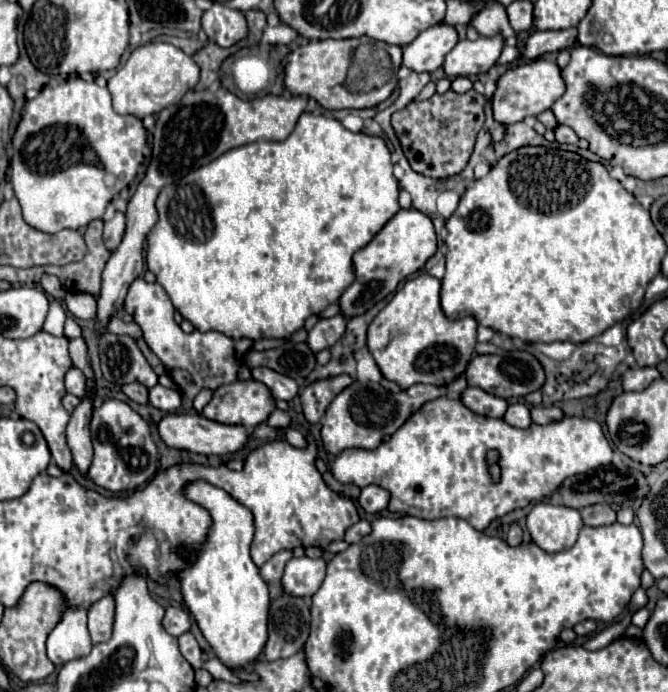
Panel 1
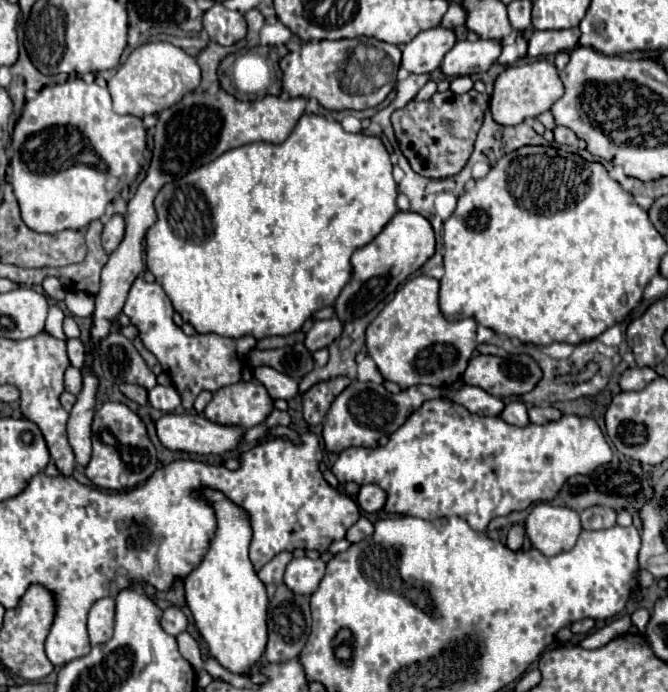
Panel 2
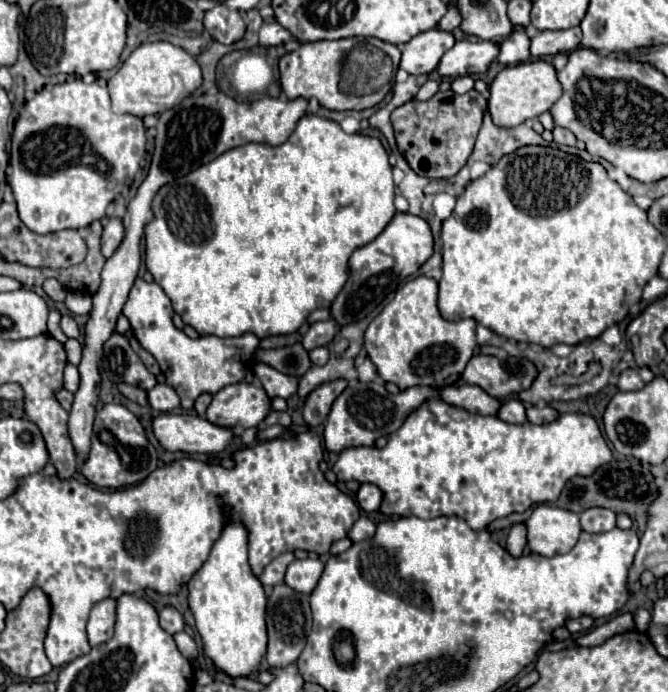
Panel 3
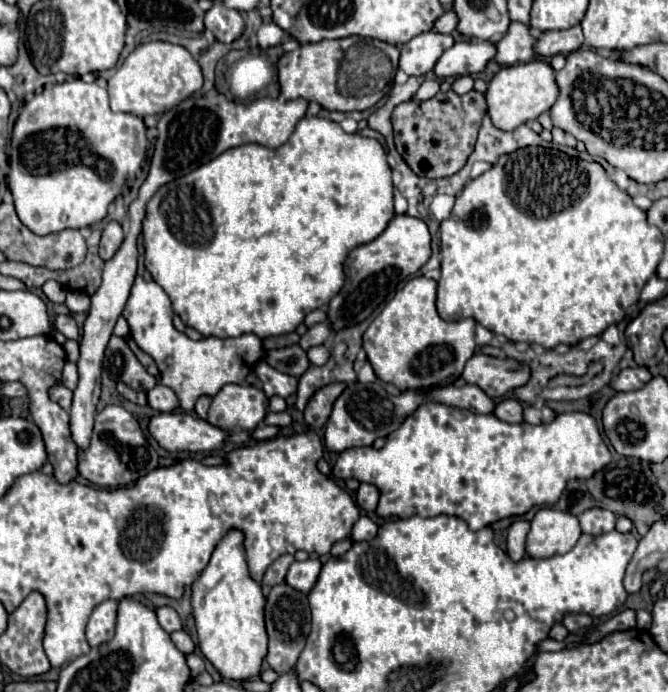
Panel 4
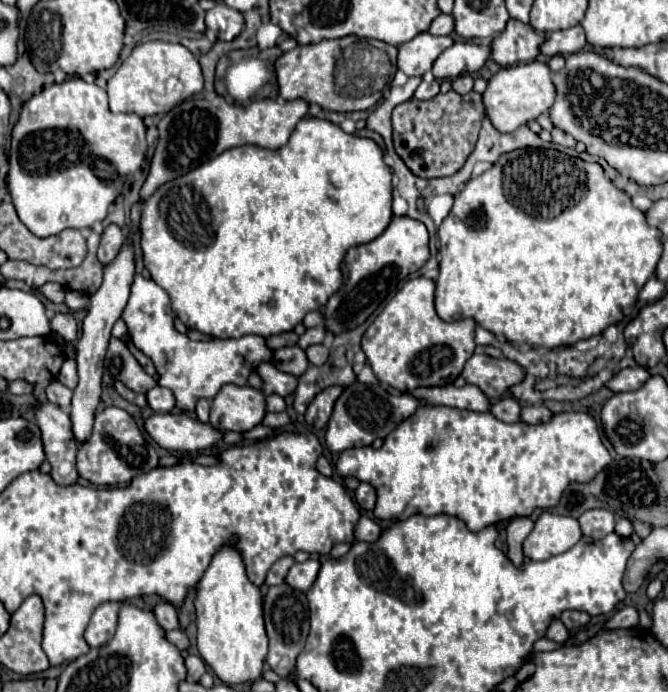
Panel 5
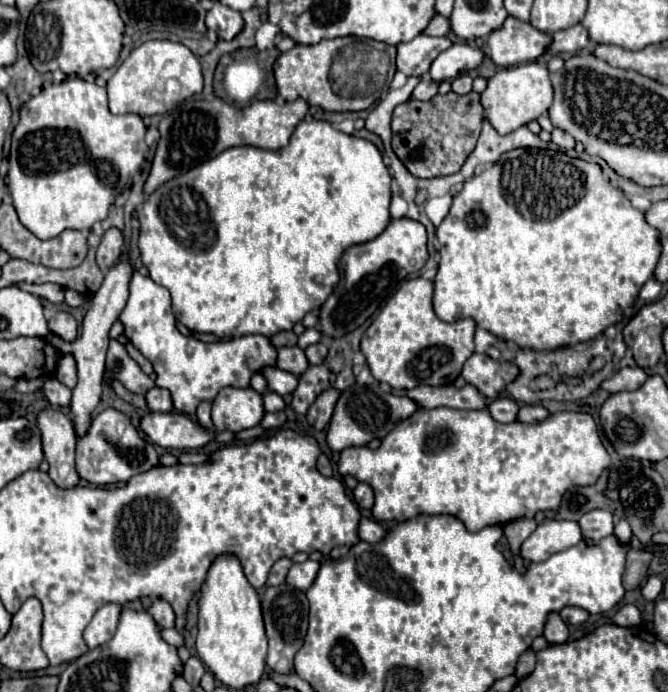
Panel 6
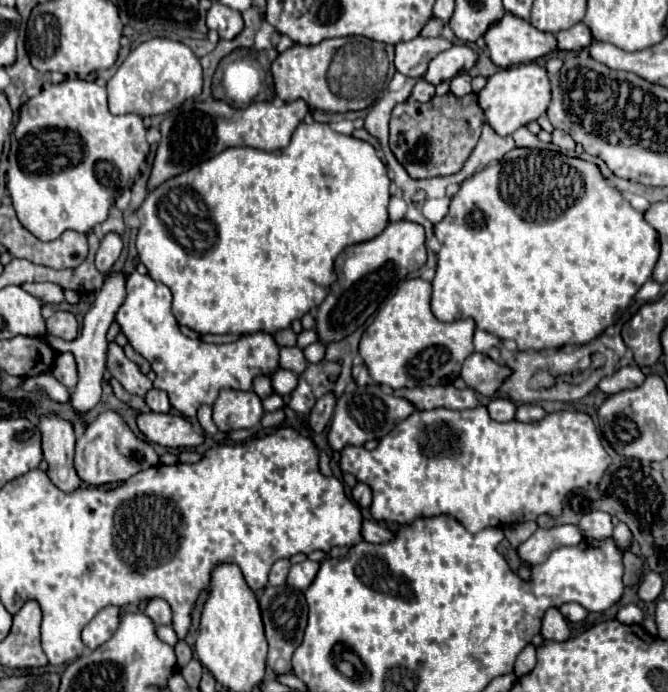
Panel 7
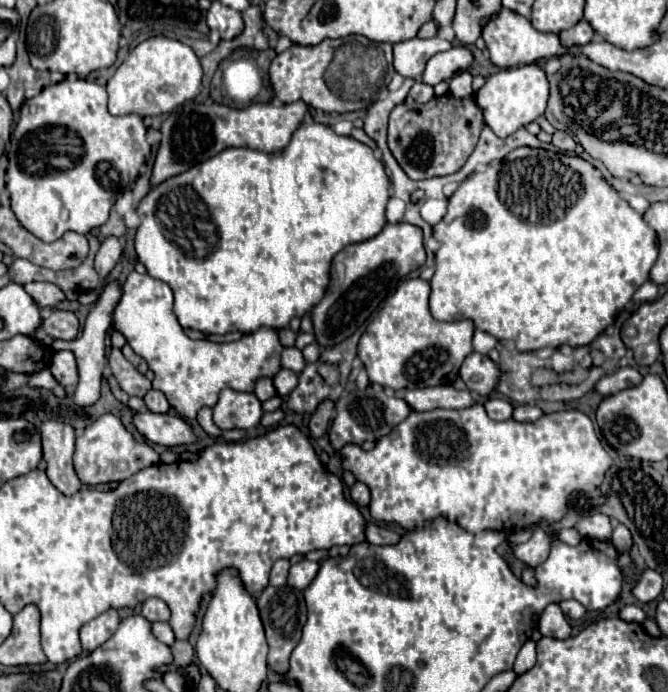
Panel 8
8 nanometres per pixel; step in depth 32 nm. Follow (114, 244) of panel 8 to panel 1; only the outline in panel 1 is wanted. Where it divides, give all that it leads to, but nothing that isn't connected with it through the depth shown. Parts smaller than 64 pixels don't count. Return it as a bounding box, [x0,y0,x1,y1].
[104,212,126,250]

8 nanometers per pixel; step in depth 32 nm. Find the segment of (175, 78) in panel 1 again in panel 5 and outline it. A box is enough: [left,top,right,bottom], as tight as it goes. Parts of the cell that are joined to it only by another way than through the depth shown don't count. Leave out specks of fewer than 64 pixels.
[108,40,202,116]

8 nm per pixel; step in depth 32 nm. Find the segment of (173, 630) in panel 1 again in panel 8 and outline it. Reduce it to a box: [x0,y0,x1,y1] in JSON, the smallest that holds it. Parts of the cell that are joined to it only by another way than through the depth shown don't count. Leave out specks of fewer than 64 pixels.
[142,598,170,622]

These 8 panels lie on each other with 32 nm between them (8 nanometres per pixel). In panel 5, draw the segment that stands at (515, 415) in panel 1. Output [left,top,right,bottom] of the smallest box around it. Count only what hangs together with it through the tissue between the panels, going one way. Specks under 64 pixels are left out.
[490,396,522,422]

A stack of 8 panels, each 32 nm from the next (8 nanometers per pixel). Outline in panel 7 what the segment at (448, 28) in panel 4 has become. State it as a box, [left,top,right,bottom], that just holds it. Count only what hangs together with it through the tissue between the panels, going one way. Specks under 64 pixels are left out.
[422,18,444,36]

